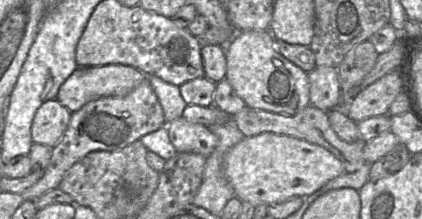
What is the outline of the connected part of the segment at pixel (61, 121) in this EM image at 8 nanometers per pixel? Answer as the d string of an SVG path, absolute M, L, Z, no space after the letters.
M57 98L44 102L33 118L32 141L54 147L63 136L70 119L71 112Z

